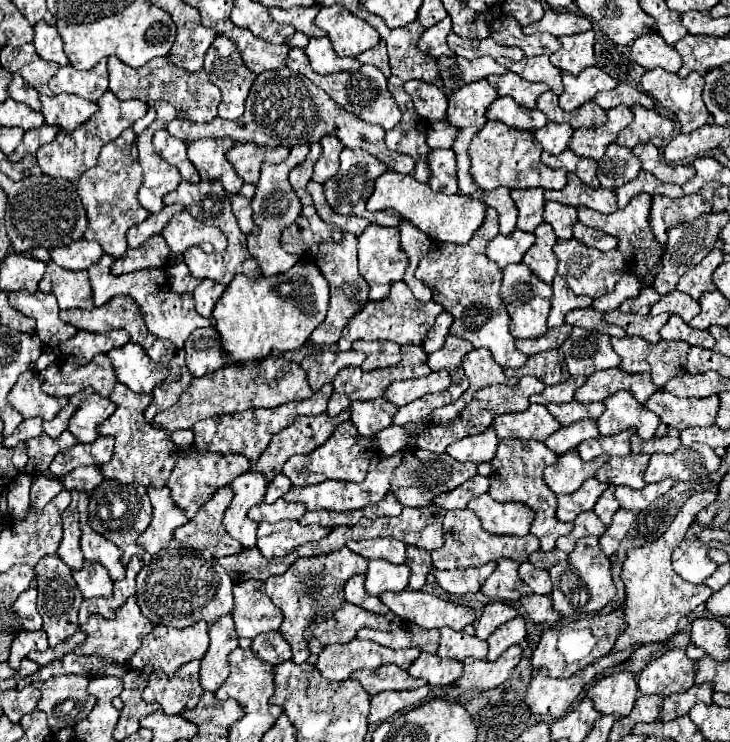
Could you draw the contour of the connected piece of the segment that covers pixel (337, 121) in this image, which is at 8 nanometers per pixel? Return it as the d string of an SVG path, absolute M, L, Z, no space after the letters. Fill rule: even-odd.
M288 67L278 71L264 71L256 77L242 117L228 121L216 117L212 123L190 123L184 119L174 119L168 125L168 133L172 137L182 139L184 143L192 143L196 139L232 139L236 143L254 143L254 145L270 145L270 147L294 147L294 145L310 145L318 143L324 135L336 135L344 147L348 149L364 149L370 155L378 157L386 163L388 169L410 175L414 171L414 161L408 155L390 153L384 145L384 129L378 125L364 123L356 115L342 109L336 101L332 101L320 87L316 87L308 77L292 73Z

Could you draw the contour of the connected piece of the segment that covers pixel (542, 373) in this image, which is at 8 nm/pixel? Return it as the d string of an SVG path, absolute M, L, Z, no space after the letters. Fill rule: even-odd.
M554 349L554 351L544 351L544 353L536 353L532 357L528 357L528 363L520 369L504 369L506 377L524 377L524 375L534 375L540 381L544 381L546 385L556 385L560 381L566 379L566 363L564 363L564 355Z

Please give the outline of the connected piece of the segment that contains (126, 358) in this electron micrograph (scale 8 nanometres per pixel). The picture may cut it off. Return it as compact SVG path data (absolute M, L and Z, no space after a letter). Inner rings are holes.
M126 343L108 353L116 379L136 393L150 393L160 381L168 377L168 369L150 361L144 349L136 343Z

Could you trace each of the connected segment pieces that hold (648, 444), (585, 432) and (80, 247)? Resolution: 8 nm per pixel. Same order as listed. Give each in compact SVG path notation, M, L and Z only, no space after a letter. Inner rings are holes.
M672 429L670 433L666 433L662 439L640 439L638 435L630 437L632 443L632 453L646 453L646 455L654 455L654 453L674 453L680 447L680 437L678 431Z
M576 421L576 425L568 425L552 433L544 443L548 449L552 449L556 455L564 455L566 451L578 447L582 441L598 437L596 421Z
M80 239L70 243L68 247L58 247L58 249L50 249L50 259L52 263L56 263L62 269L68 271L82 271L88 269L90 265L94 265L100 257L104 255L104 251L100 249L98 243Z

